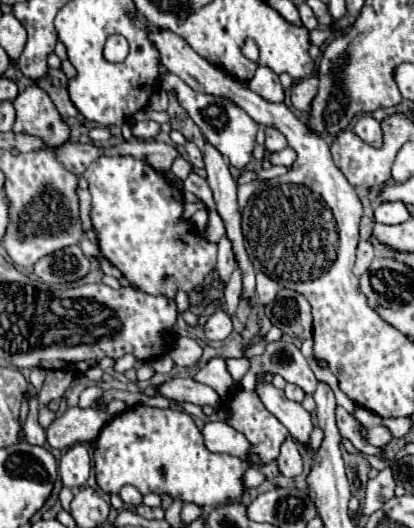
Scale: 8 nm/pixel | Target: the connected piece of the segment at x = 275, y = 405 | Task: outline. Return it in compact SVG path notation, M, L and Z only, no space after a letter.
M258 384L256 392L262 398L264 406L288 428L290 436L294 436L294 440L298 444L306 446L310 442L310 436L314 430L310 412L304 410L298 402L284 398L284 392L274 388L272 384Z

